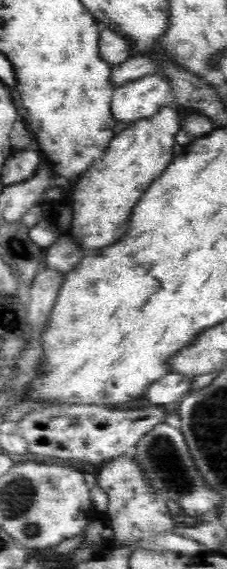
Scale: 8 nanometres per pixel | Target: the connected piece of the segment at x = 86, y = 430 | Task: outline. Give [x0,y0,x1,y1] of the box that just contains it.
[18,406,170,465]

